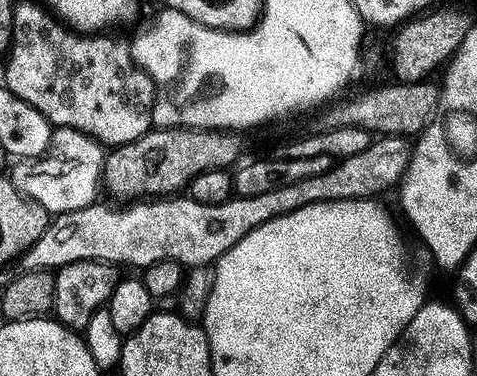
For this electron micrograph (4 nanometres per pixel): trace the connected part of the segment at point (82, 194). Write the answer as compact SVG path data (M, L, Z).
M57 129L53 134L53 148L48 154L30 164L29 169L19 177L19 185L26 197L30 197L39 207L43 207L51 215L83 211L87 207L98 204L100 193L103 193L105 180L105 163L107 158L106 146L94 137L88 137L74 129Z

